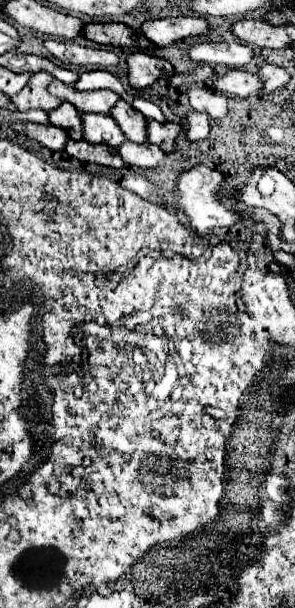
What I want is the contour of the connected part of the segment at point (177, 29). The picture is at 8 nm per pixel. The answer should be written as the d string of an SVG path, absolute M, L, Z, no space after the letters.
M162 18L148 20L140 26L140 32L156 46L170 46L186 36L198 36L208 32L208 22L204 18Z

